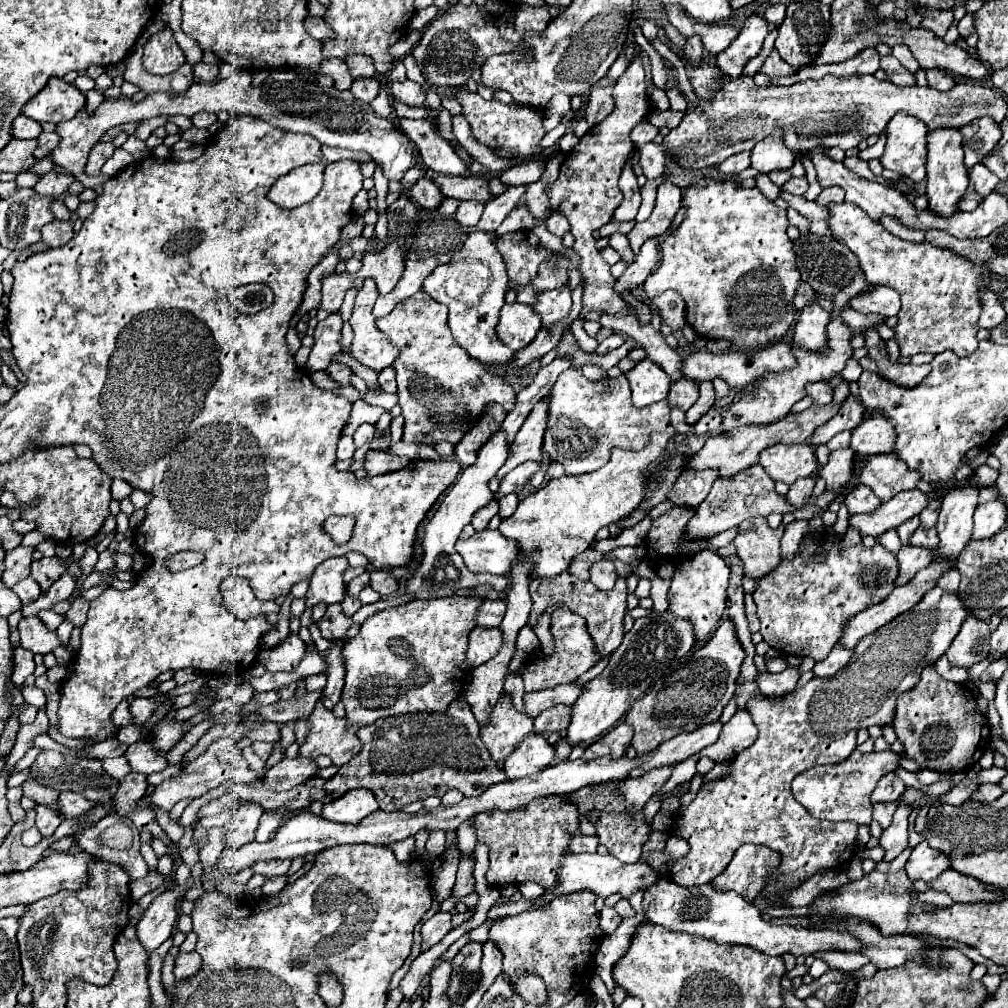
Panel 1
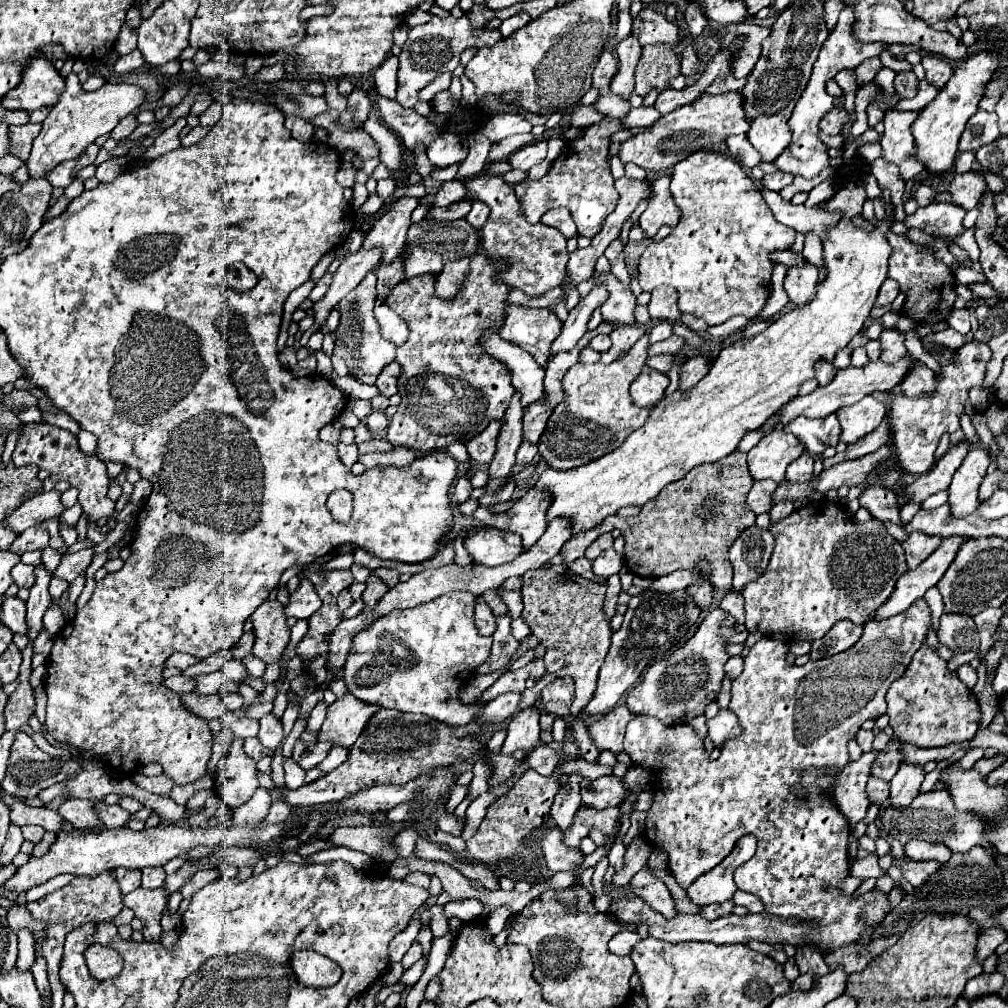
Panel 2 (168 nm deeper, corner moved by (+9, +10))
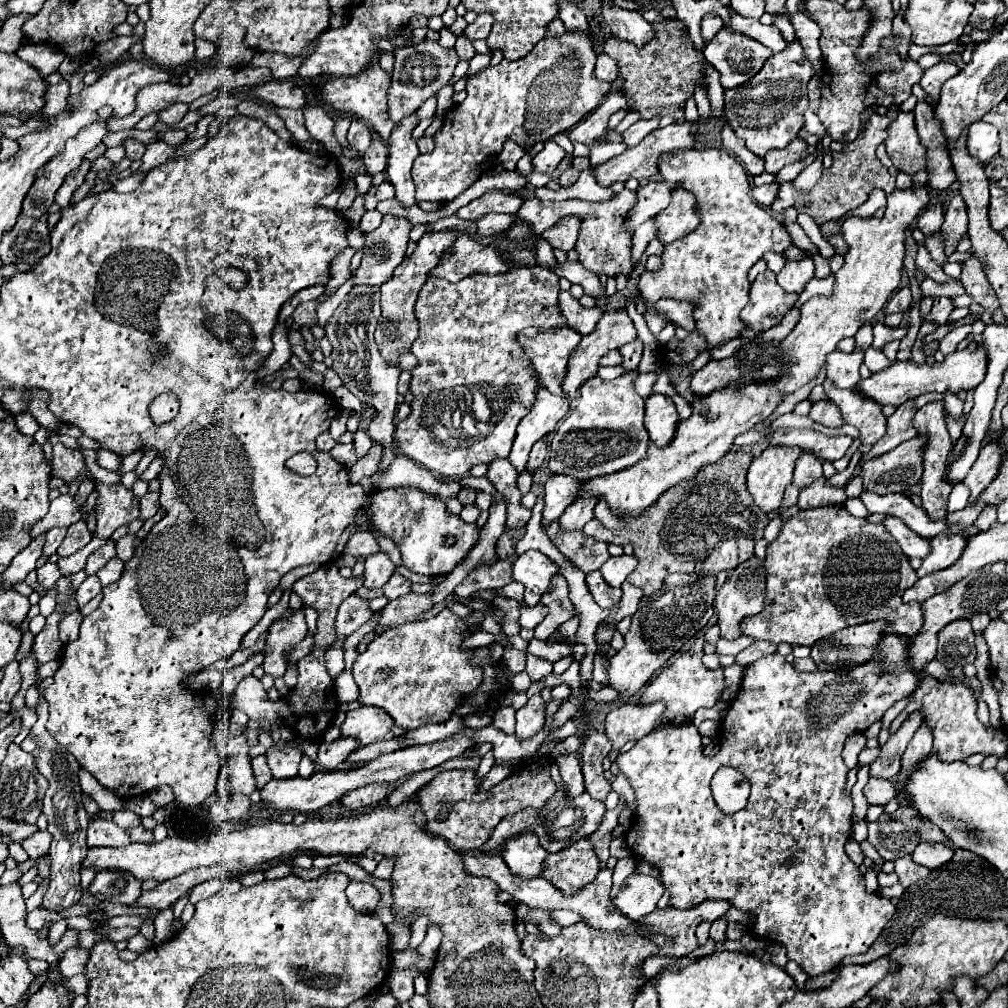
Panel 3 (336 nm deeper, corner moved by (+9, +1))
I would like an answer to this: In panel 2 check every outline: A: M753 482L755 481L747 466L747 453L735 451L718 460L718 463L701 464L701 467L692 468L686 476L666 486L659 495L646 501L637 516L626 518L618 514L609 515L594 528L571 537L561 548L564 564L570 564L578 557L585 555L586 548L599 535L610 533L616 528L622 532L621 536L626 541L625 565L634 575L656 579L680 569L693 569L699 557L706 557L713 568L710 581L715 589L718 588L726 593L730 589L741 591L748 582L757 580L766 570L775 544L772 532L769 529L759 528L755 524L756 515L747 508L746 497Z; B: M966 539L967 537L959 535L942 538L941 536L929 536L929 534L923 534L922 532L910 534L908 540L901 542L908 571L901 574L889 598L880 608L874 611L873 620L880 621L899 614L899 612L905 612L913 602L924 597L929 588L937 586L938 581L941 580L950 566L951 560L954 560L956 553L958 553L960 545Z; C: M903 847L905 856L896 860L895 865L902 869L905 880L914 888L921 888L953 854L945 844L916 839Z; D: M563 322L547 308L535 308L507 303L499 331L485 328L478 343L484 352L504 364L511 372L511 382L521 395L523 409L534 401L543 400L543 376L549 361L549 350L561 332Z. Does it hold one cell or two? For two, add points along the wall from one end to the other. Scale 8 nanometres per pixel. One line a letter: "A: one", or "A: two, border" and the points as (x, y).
A: two, border (754, 523), (744, 527), (727, 549), (727, 558), (732, 568), (731, 586), (733, 588)
B: two, border (943, 538), (917, 566), (908, 570)
C: two, border (904, 857), (918, 861), (936, 859), (940, 863)
D: two, border (499, 331), (498, 333), (502, 337), (524, 349), (544, 367)

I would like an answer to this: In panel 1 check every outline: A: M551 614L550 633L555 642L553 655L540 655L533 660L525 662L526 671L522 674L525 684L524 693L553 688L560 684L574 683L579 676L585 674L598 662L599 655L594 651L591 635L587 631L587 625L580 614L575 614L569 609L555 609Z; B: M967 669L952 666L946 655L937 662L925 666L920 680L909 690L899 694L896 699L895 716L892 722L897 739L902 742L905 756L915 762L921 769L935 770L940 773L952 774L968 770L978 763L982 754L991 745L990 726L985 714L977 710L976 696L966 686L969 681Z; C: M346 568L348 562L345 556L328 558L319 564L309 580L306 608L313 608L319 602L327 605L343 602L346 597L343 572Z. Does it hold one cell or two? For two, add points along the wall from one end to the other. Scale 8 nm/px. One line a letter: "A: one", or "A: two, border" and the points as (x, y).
A: one
B: two, border (934, 663), (935, 669), (947, 680), (965, 684)
C: one

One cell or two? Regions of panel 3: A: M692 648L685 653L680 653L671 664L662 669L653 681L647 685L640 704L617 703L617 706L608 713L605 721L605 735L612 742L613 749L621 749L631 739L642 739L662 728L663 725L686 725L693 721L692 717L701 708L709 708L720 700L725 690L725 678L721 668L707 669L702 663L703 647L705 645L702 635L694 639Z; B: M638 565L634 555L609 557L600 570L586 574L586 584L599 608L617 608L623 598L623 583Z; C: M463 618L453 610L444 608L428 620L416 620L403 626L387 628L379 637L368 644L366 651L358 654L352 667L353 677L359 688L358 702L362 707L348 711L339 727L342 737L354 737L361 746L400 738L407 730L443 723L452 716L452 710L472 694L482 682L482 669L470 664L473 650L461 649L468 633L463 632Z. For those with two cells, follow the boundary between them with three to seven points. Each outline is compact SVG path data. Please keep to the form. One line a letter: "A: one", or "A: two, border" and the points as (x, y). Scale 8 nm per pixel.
A: two, border (640, 704), (662, 700), (665, 703), (665, 711), (662, 718), (663, 724)
B: two, border (600, 570), (599, 573), (610, 585), (621, 587)
C: two, border (362, 706), (380, 706), (397, 724), (407, 729)

